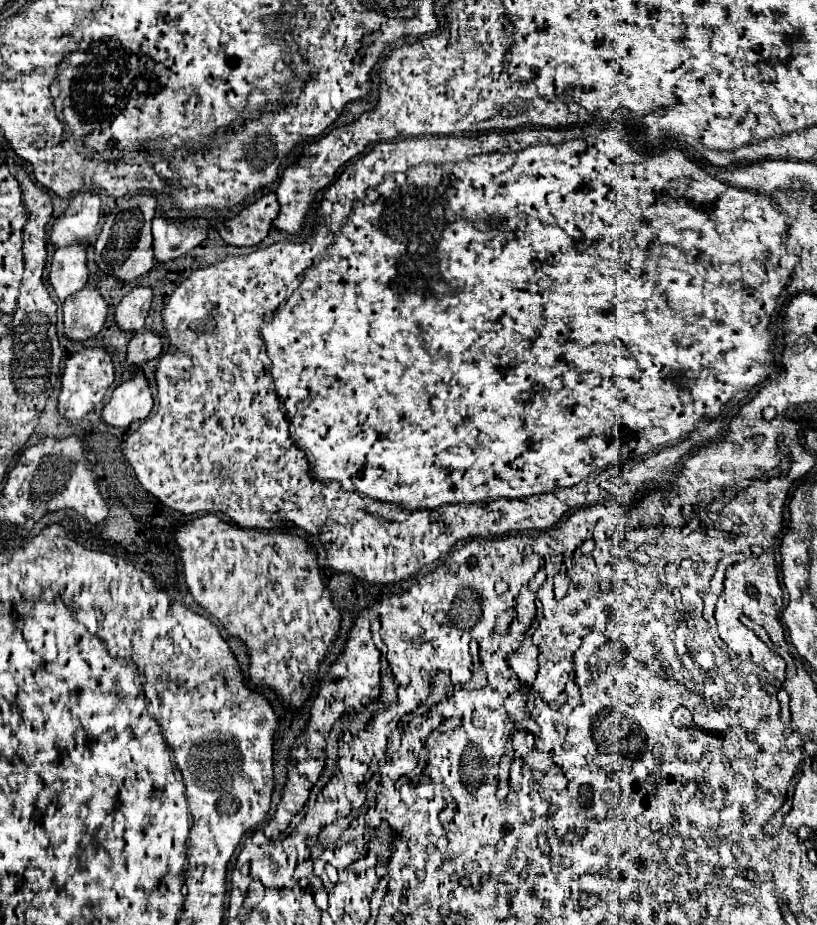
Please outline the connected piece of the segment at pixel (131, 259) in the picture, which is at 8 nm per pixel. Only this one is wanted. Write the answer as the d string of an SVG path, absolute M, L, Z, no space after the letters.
M142 194L132 198L118 198L114 208L110 210L104 228L98 236L94 254L96 264L100 272L118 276L120 280L136 280L142 274L146 274L154 264L154 252L152 252L152 232L150 222L156 214L156 198Z

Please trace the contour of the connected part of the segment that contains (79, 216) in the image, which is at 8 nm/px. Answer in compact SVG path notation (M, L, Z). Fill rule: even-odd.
M76 192L72 194L68 208L56 218L50 240L56 246L72 244L76 240L88 242L96 234L100 220L100 196L98 192Z

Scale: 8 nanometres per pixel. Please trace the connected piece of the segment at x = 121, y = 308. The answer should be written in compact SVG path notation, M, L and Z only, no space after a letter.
M136 286L132 288L116 308L116 324L122 330L140 330L144 318L152 304L152 288Z

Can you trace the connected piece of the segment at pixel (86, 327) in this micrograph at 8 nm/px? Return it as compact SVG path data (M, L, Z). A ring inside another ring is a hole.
M86 286L62 302L64 334L72 340L86 340L98 334L106 322L108 302L96 286Z

